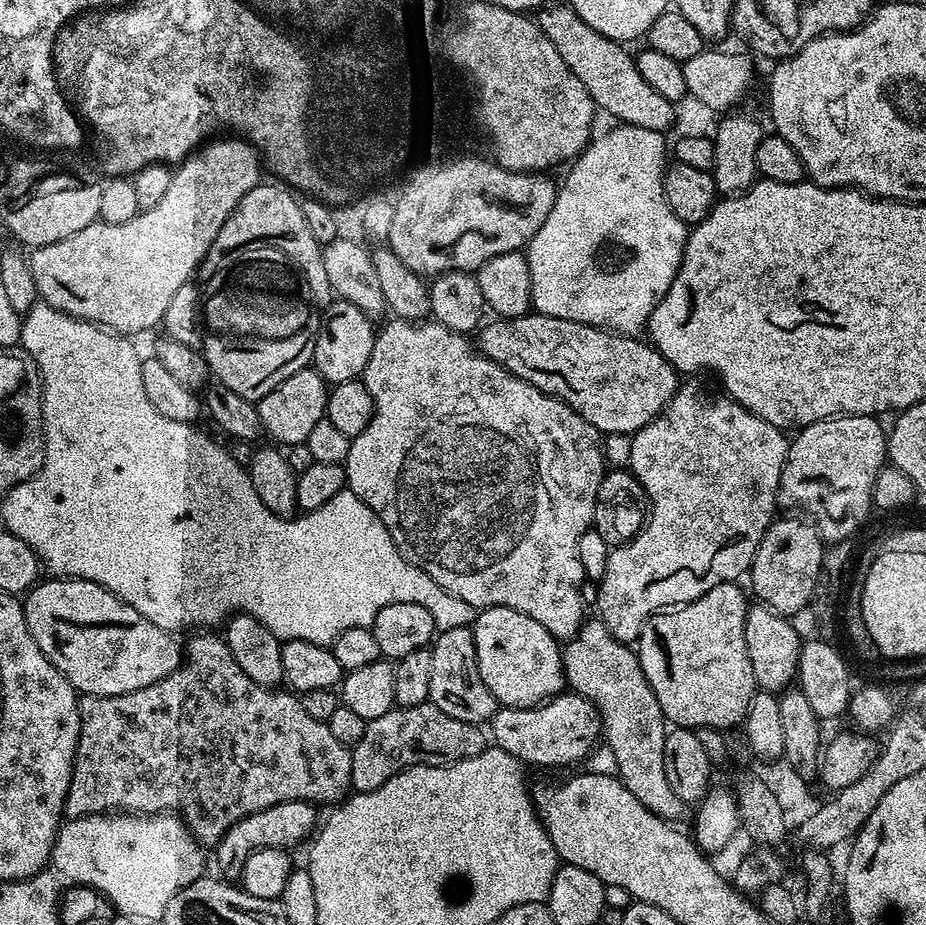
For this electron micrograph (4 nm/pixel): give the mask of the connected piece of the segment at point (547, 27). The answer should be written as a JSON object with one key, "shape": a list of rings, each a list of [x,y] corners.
{"shape":[[[567,4],[561,6],[547,5],[542,8],[536,16],[536,21],[541,30],[550,38],[551,44],[558,50],[563,61],[569,66],[572,73],[586,86],[594,105],[602,112],[606,111],[616,116],[621,123],[642,126],[643,129],[654,130],[655,132],[667,133],[674,124],[675,103],[658,94],[648,82],[638,73],[635,57],[623,49],[619,41],[606,38],[598,34],[588,23],[582,22],[581,18]]]}

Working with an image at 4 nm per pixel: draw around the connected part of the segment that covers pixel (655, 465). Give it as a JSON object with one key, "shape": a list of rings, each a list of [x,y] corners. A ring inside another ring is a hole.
{"shape":[[[696,378],[685,379],[683,382],[687,384],[688,388],[680,384],[684,392],[677,387],[676,393],[672,395],[671,402],[645,428],[631,433],[630,436],[632,445],[628,448],[629,465],[627,464],[627,467],[632,475],[636,477],[636,481],[639,482],[640,492],[646,497],[650,507],[646,512],[646,523],[637,536],[628,541],[627,544],[613,547],[609,551],[606,574],[598,582],[600,593],[598,594],[598,602],[594,605],[595,611],[600,611],[597,612],[598,619],[608,627],[610,634],[614,634],[614,638],[618,638],[622,643],[629,646],[635,645],[639,641],[642,626],[654,613],[671,609],[673,606],[679,606],[690,600],[702,598],[702,594],[706,594],[719,584],[731,584],[739,581],[741,579],[739,576],[743,572],[745,575],[751,569],[752,559],[758,550],[758,542],[762,542],[766,530],[772,525],[773,519],[777,515],[780,479],[782,478],[784,463],[788,457],[789,437],[770,422],[750,414],[750,410],[746,410],[731,396],[721,394],[719,391],[717,391],[718,393],[707,392],[698,380]]]}

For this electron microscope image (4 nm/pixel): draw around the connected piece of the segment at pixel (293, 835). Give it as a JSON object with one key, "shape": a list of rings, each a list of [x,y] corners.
{"shape":[[[291,800],[290,802],[275,804],[261,812],[255,812],[249,816],[244,816],[239,822],[232,824],[230,830],[223,836],[219,844],[215,845],[216,864],[225,872],[221,873],[228,878],[239,877],[242,866],[246,862],[246,858],[258,848],[282,848],[285,850],[293,850],[292,848],[298,847],[304,839],[307,841],[309,837],[317,831],[318,816],[316,820],[316,812],[318,812],[317,805],[307,804],[305,800]]]}

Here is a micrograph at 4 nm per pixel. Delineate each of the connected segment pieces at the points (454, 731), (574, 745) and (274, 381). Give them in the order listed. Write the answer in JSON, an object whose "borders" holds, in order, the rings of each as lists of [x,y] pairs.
{"borders":[[[[430,702],[409,708],[397,706],[382,714],[382,718],[368,721],[366,734],[362,734],[362,742],[350,749],[352,788],[356,792],[378,790],[382,782],[404,768],[412,768],[415,764],[453,764],[482,754],[489,744],[489,737],[481,725],[450,718],[450,714],[438,710],[438,706]]],[[[565,690],[558,696],[552,697],[547,704],[540,704],[536,708],[505,708],[497,707],[496,713],[490,721],[490,740],[493,745],[506,754],[518,758],[525,766],[537,764],[540,768],[564,768],[567,764],[587,761],[596,751],[602,740],[602,725],[600,711],[586,698],[576,695],[571,690]]],[[[312,326],[298,330],[288,338],[268,340],[251,338],[252,340],[235,340],[232,334],[208,334],[202,341],[204,361],[209,373],[214,377],[215,383],[230,386],[234,394],[242,398],[258,402],[266,394],[274,390],[290,374],[309,367],[314,354],[316,341],[316,328]]]]}

